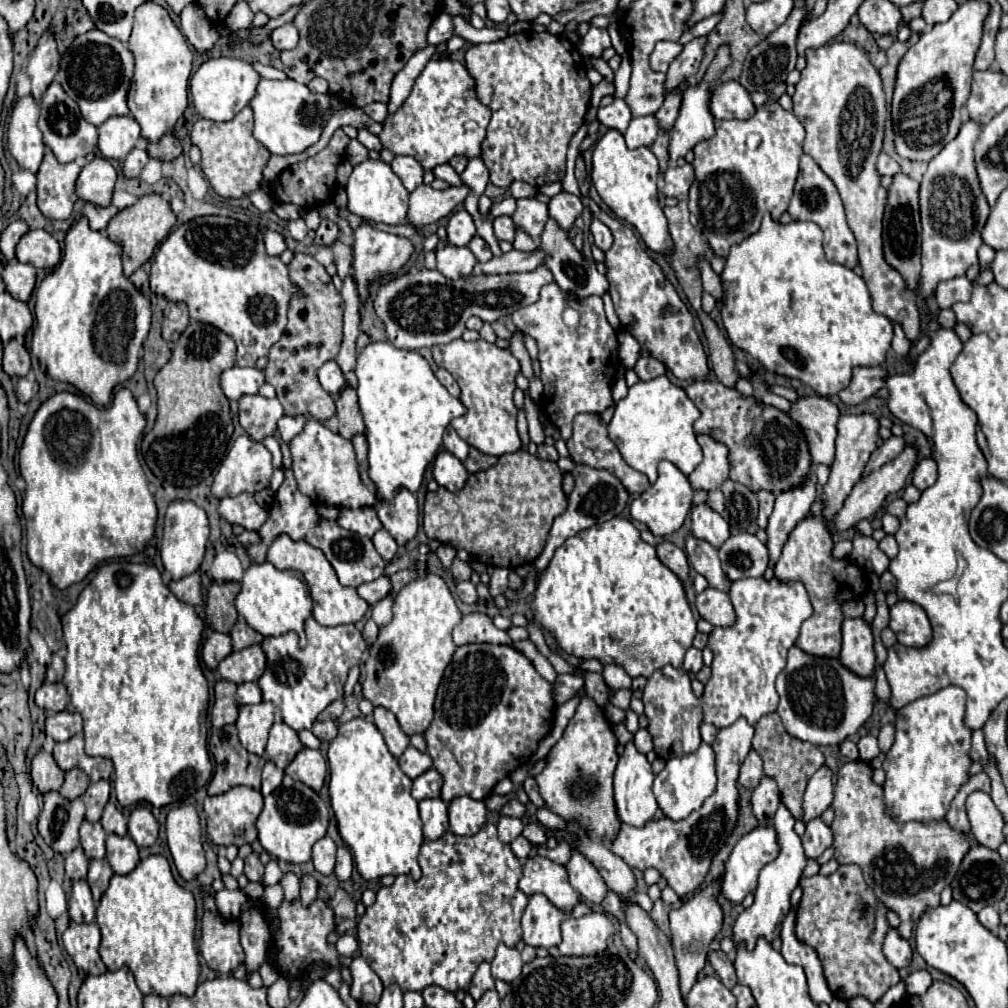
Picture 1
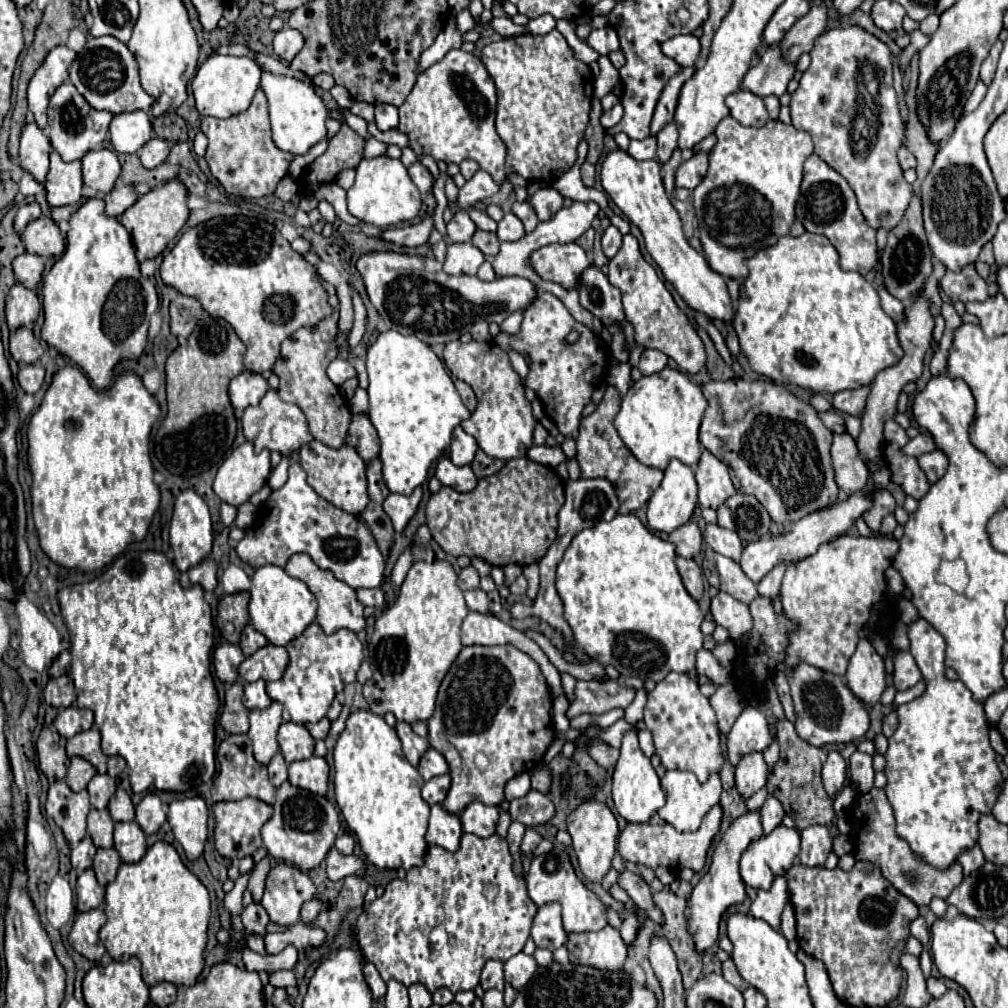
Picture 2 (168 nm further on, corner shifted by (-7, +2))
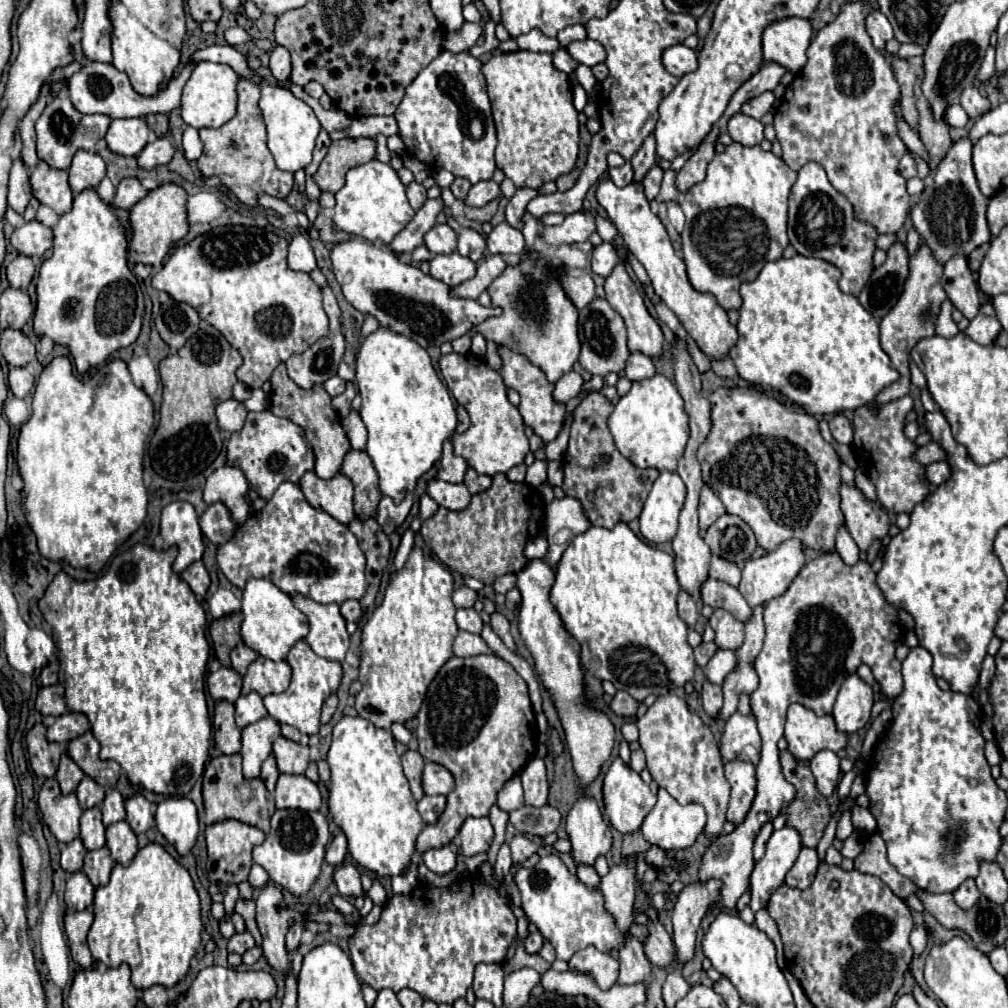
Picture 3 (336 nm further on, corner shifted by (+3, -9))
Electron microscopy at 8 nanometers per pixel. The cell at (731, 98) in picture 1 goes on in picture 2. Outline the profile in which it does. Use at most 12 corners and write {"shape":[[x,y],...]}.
{"shape":[[739,89],[725,99],[741,125],[761,127],[769,115],[761,97]]}

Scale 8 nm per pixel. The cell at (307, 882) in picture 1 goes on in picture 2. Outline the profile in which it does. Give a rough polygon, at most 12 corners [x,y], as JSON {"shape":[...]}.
{"shape":[[319,897],[303,903],[303,923],[315,921],[323,901]]}

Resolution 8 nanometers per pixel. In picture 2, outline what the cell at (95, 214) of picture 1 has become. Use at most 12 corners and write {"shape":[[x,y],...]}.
{"shape":[[129,185],[103,197],[105,215],[121,217],[137,195]]}

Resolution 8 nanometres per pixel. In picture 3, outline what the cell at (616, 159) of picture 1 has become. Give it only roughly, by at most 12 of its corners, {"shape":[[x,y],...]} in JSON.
{"shape":[[607,178],[597,200],[655,294],[709,360],[737,344],[711,294],[689,284],[643,186]]}

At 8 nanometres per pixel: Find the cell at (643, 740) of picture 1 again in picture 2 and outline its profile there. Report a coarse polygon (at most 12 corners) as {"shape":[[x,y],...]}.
{"shape":[[647,729],[639,731],[639,747],[651,757],[655,753],[653,737]]}

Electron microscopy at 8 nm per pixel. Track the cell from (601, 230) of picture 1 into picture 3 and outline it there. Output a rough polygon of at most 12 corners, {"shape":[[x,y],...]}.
{"shape":[[609,242],[593,248],[591,266],[607,278],[617,264],[615,248]]}

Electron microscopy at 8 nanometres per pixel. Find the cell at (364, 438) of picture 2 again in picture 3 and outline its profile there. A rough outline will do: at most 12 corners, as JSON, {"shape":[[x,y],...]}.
{"shape":[[351,450],[341,474],[355,486],[359,520],[377,514],[379,478],[365,452]]}

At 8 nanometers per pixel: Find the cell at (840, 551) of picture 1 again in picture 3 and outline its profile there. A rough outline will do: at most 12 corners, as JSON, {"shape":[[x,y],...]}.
{"shape":[[841,484],[841,510],[859,550],[887,536],[889,516]]}

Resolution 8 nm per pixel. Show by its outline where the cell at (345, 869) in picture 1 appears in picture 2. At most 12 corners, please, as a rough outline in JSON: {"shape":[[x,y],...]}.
{"shape":[[351,835],[337,837],[335,847],[343,855],[351,855],[355,841]]}

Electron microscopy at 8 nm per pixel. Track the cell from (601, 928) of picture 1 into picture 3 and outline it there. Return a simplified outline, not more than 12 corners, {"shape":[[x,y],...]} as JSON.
{"shape":[[595,946],[579,950],[569,970],[593,976],[607,990],[617,982],[619,962]]}

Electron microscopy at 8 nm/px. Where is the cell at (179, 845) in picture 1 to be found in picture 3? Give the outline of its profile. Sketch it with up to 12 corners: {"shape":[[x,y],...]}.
{"shape":[[189,798],[159,802],[155,824],[181,856],[199,832]]}

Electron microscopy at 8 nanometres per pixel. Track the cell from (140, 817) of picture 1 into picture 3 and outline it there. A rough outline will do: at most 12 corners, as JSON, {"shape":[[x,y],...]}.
{"shape":[[141,794],[125,802],[127,824],[135,834],[153,824],[151,802]]}

